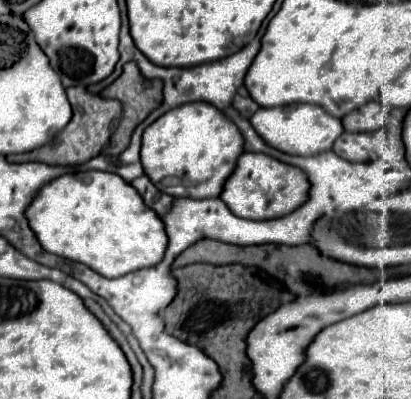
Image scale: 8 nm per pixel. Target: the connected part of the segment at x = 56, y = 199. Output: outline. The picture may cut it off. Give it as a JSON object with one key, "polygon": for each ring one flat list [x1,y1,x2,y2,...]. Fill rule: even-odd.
{"polygon":[[76,172,50,180,32,198,26,218,46,252,82,262,106,278,120,278,158,264,168,244,158,214,146,208,138,192,112,172]]}

